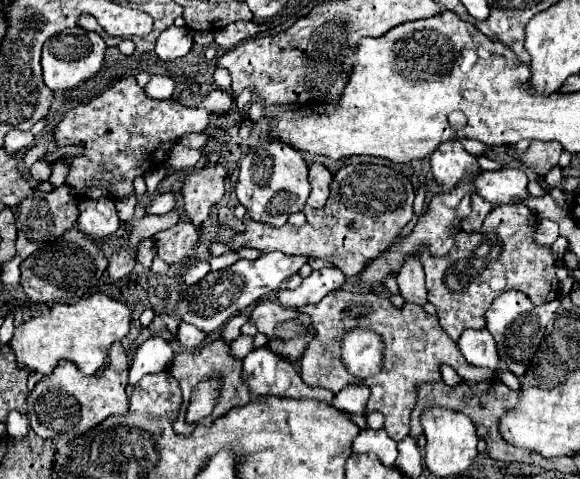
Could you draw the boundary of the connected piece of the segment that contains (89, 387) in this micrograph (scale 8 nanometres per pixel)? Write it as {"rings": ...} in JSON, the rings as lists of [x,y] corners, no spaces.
{"rings":[[[121,342],[111,346],[103,368],[93,376],[85,376],[81,370],[75,368],[73,362],[61,360],[57,368],[49,376],[43,376],[27,396],[31,428],[41,438],[73,440],[113,414],[121,416],[127,414],[129,410],[129,398],[125,394],[127,372],[129,360]]]}

